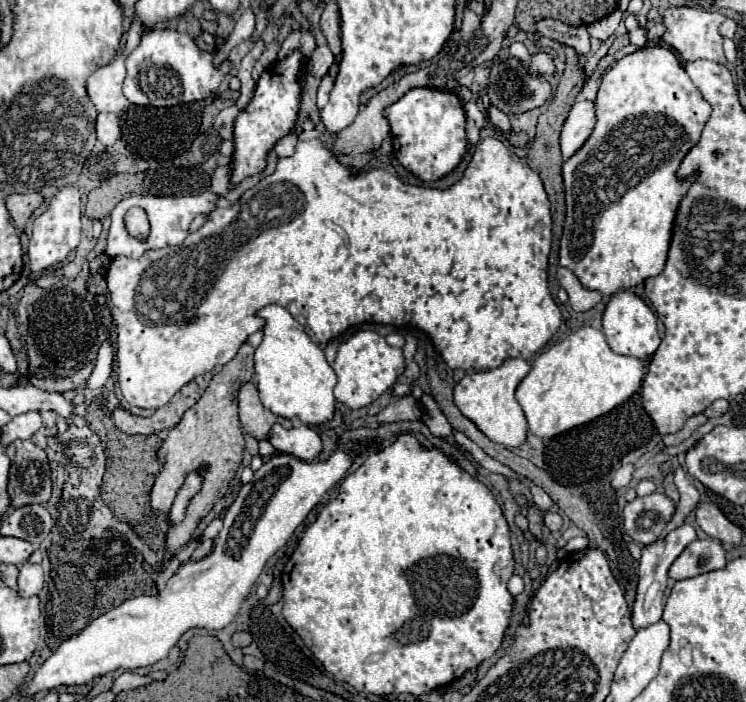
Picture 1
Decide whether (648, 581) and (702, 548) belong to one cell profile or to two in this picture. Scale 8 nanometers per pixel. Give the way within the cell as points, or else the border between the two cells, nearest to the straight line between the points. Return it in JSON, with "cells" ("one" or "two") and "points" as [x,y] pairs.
{"cells":"two","points":[[670,578],[668,572],[673,561],[681,555],[683,549],[691,541],[698,539]]}

